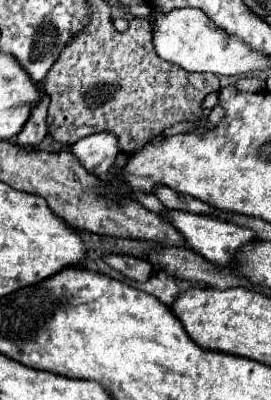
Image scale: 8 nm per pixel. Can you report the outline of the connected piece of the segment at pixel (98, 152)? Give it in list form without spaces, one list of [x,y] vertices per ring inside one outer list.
[[[109,131],[89,135],[85,139],[79,139],[71,147],[71,151],[89,173],[93,173],[95,177],[105,177],[111,171],[115,157],[119,155],[117,135]]]

